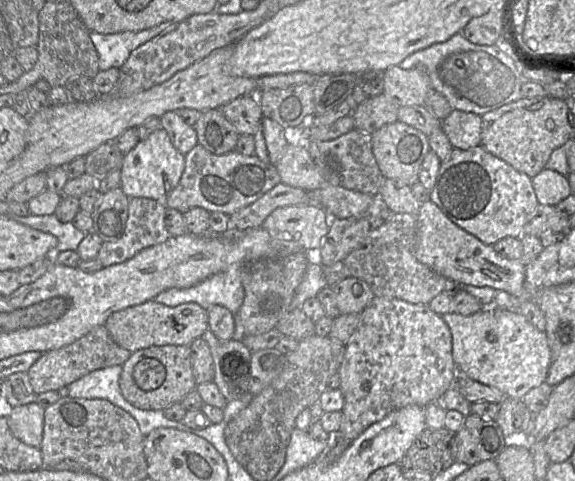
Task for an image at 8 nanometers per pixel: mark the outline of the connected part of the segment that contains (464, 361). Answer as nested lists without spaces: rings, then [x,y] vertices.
[[[485,307],[479,312],[463,316],[458,313],[447,313],[442,315],[443,320],[450,328],[452,334],[452,356],[458,373],[464,374],[472,380],[478,381],[487,386],[496,388],[503,392],[506,398],[522,399],[531,389],[540,386],[546,382],[546,377],[551,364],[551,349],[548,343],[546,333],[538,330],[523,315],[507,310],[505,308]]]

